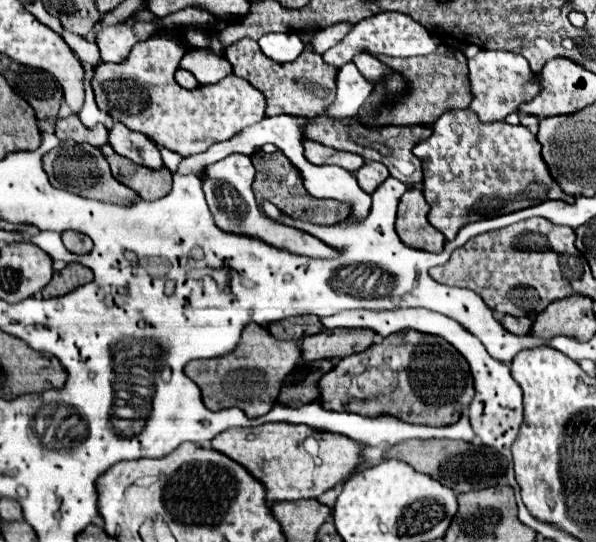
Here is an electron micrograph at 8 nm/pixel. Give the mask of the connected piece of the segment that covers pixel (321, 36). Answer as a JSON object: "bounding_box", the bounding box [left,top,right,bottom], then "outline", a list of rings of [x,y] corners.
{"bounding_box":[310,23,352,53],"outline":[[[340,23],[340,27],[330,27],[330,29],[324,29],[324,31],[318,31],[314,37],[312,37],[312,41],[310,41],[310,45],[312,45],[312,49],[316,51],[316,53],[326,53],[330,47],[334,47],[348,31],[350,31],[350,27],[352,25],[348,25],[348,23]]]}

